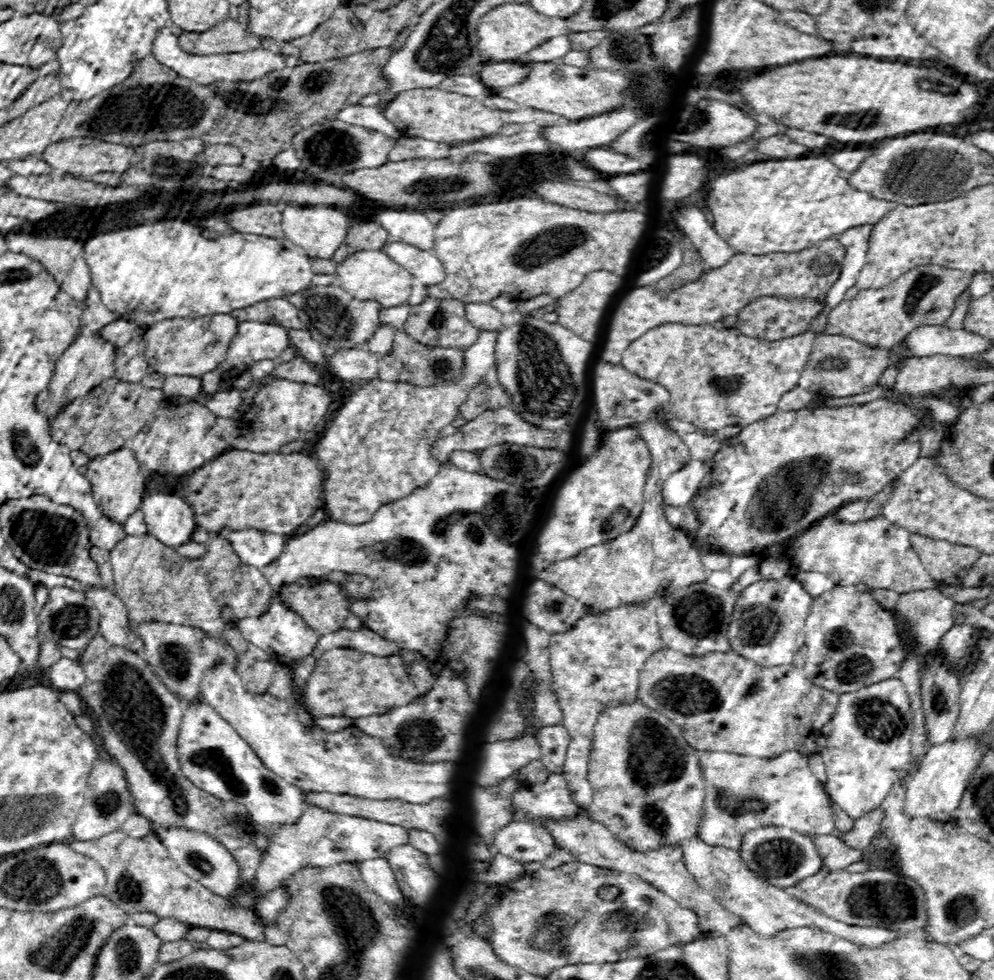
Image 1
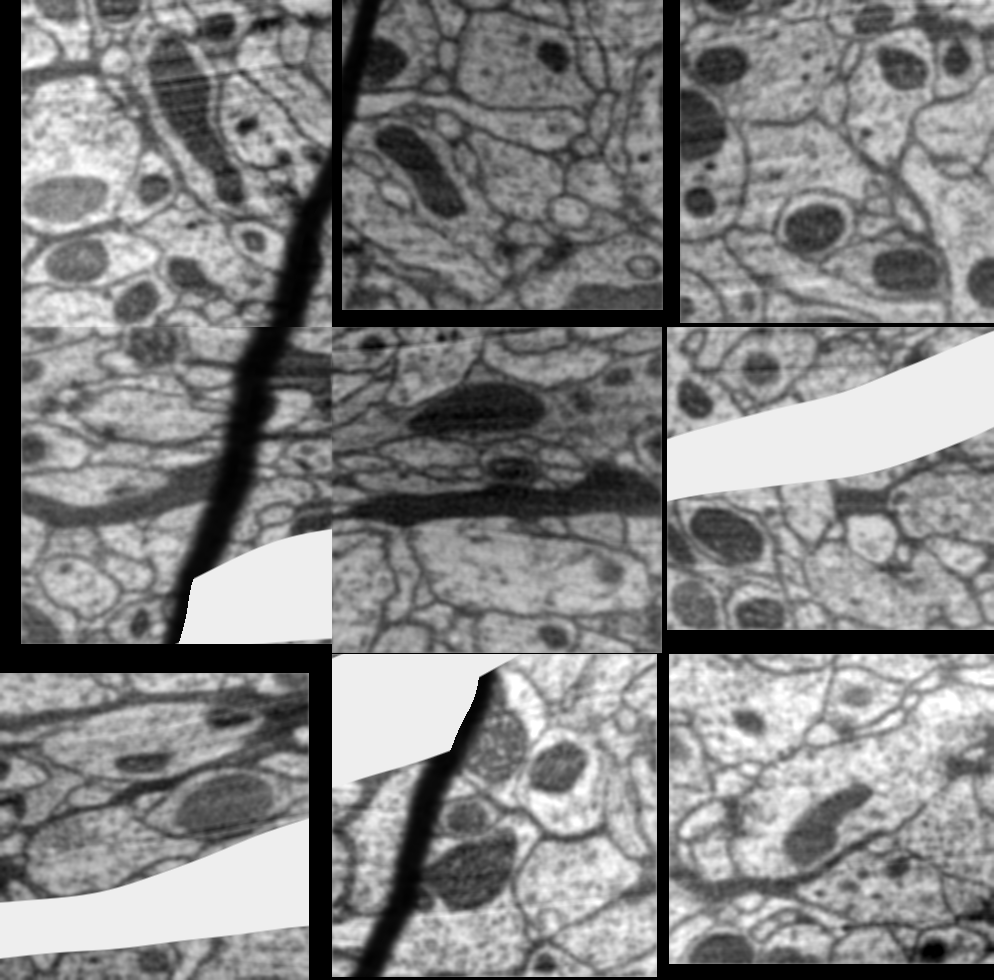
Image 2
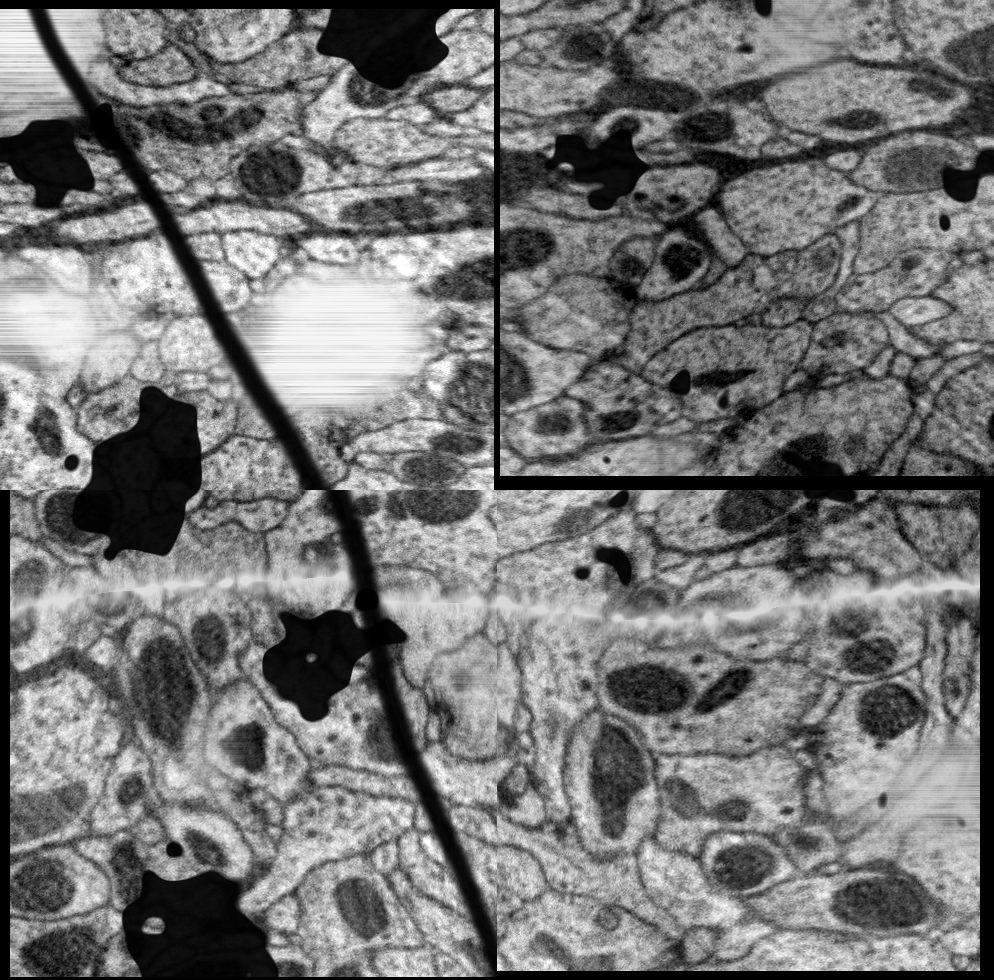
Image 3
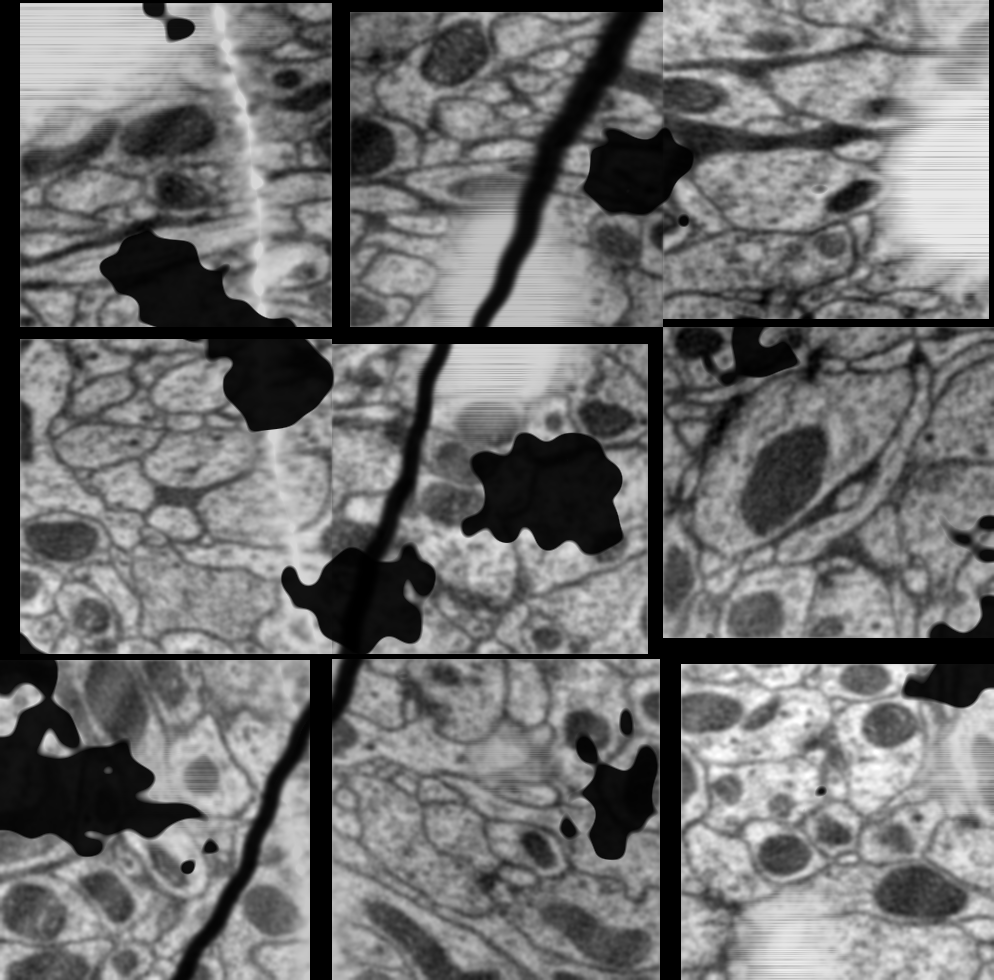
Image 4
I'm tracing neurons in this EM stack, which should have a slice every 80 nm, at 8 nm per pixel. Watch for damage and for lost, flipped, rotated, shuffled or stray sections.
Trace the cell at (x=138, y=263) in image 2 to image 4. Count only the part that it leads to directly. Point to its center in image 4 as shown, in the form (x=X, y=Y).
(x=38, y=909)

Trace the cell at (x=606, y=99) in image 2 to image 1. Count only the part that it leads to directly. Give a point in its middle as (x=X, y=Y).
(x=554, y=739)

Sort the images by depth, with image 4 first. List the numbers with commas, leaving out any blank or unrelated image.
4, 3, 1, 2

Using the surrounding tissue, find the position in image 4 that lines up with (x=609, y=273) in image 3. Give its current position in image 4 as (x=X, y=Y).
(x=599, y=247)

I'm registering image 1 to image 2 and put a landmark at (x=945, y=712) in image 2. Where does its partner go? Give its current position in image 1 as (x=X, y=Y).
(x=925, y=379)

